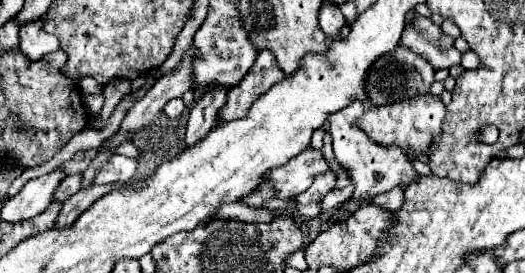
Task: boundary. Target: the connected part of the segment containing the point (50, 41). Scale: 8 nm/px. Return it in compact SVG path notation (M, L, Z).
M45 17L29 21L21 25L19 37L21 37L21 51L31 59L37 61L47 53L53 53L59 49L59 39L55 35L49 35L43 31Z

